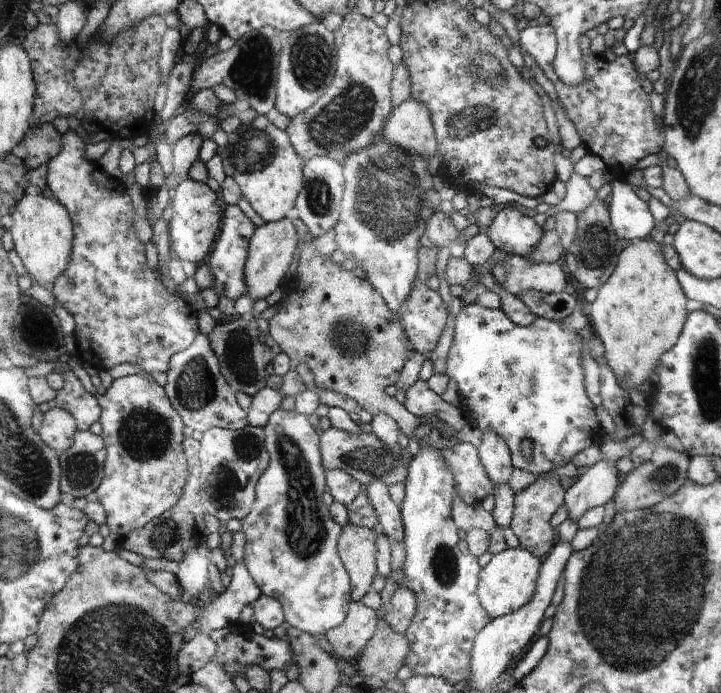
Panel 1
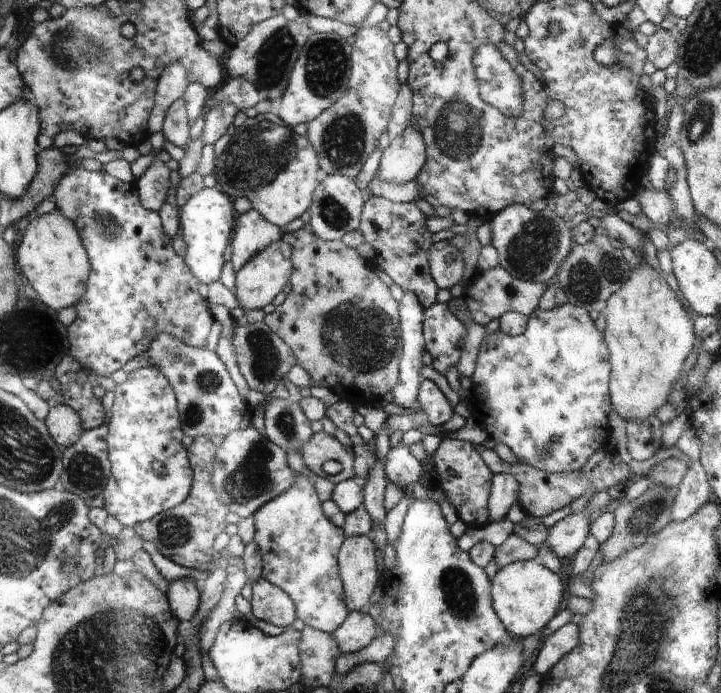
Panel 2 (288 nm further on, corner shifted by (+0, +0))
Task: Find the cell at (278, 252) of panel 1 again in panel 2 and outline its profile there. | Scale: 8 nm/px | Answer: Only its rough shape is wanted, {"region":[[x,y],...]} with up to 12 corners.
{"region":[[269,244],[235,272],[243,310],[265,308],[293,278],[293,244]]}

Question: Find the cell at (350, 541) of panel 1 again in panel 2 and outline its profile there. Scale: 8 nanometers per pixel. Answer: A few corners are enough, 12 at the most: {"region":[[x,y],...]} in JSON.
{"region":[[345,538],[341,580],[347,610],[367,610],[377,580],[375,548]]}

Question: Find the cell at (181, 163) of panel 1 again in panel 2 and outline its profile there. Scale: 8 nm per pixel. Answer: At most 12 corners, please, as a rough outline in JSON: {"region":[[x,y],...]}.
{"region":[[219,104],[205,112],[201,140],[213,146],[223,134],[233,136],[235,104]]}

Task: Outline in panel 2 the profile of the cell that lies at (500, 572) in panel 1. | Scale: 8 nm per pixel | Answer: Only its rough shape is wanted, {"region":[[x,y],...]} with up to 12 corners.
{"region":[[535,560],[493,580],[493,608],[519,640],[561,602],[559,576]]}

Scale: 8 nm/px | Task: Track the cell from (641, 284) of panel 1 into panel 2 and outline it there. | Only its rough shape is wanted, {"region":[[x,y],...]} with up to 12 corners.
{"region":[[647,262],[609,296],[609,398],[623,420],[663,404],[693,346]]}

